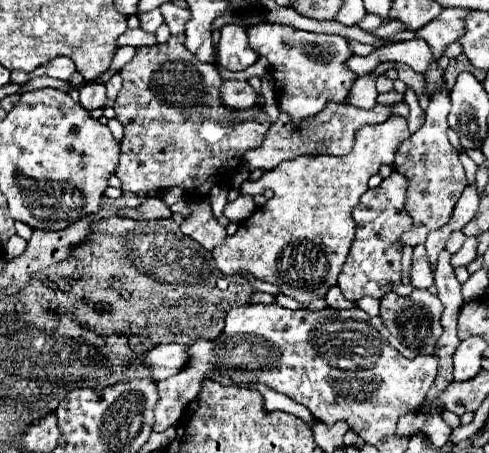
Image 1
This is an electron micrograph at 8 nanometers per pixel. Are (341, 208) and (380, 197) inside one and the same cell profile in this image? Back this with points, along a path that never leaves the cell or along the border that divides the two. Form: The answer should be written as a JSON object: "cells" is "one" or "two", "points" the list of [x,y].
{"cells":"two","points":[[337,284],[338,277],[348,258],[350,247],[355,239],[355,223],[354,219],[352,219],[354,207],[360,202],[362,195],[369,189]]}

